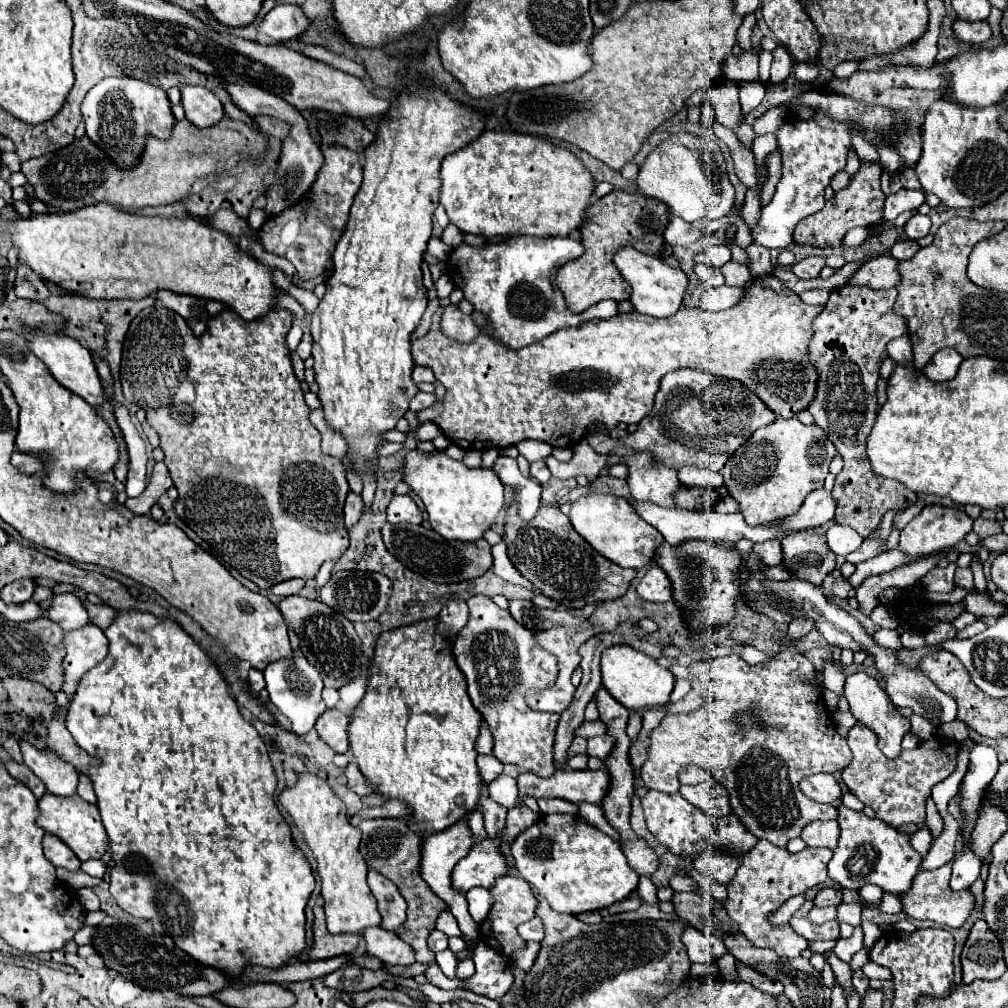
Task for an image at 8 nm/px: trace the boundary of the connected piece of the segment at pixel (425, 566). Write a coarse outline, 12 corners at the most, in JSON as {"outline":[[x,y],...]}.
{"outline":[[386,523],[382,539],[408,569],[434,583],[482,577],[486,539],[446,541],[412,523]]}

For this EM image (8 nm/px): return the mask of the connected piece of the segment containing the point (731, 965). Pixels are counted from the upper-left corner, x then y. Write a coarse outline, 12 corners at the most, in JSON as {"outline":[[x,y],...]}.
{"outline":[[726,953],[720,957],[717,965],[720,969],[720,978],[726,973],[735,970],[736,982],[741,981],[736,973],[736,959]]}

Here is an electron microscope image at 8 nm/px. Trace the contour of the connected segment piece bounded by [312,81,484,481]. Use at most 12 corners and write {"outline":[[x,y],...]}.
{"outline":[[428,81],[364,151],[312,319],[318,399],[376,481],[410,399],[440,163],[484,115]]}

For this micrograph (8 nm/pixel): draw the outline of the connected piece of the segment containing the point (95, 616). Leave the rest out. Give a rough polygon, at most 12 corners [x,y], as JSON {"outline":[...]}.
{"outline":[[88,599],[82,605],[90,623],[106,629],[114,619],[114,609]]}

